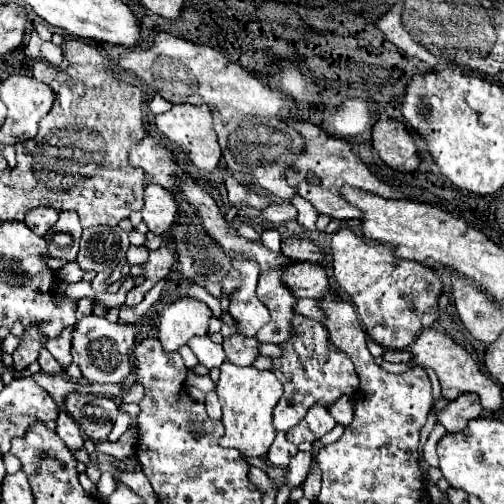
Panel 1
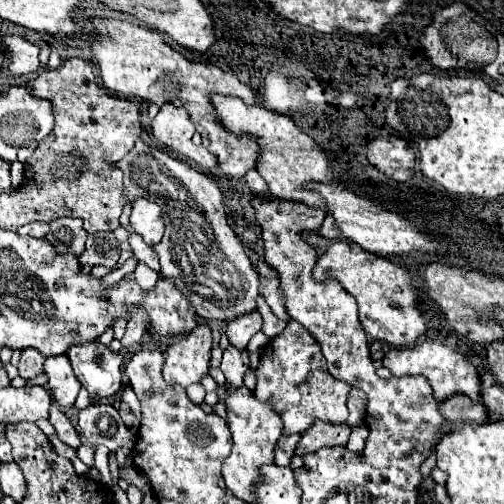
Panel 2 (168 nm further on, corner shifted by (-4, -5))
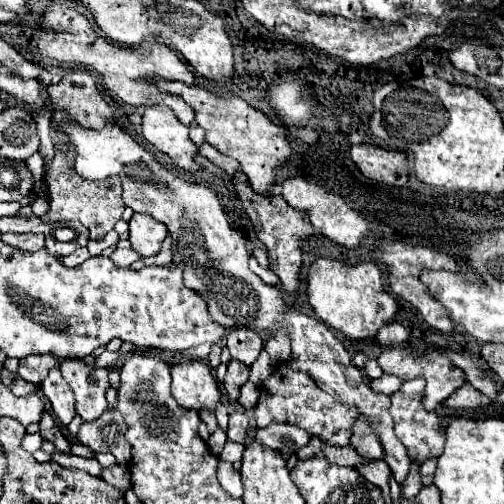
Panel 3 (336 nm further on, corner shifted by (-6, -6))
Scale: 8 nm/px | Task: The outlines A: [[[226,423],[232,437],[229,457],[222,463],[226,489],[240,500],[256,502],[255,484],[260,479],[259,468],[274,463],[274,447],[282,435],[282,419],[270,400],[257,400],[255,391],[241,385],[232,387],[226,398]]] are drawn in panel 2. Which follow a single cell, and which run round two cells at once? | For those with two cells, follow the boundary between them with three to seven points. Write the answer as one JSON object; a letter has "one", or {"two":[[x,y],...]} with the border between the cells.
{"A":"one"}

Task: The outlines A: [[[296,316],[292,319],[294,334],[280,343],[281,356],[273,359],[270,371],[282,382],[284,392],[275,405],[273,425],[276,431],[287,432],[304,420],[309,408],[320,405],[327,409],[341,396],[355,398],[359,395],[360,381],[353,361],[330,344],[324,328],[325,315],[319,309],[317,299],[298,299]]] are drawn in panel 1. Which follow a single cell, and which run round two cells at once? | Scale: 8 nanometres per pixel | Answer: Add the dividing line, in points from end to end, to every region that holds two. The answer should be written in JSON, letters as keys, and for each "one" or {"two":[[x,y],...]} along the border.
{"A":{"two":[[296,314],[307,315],[323,323]]}}

